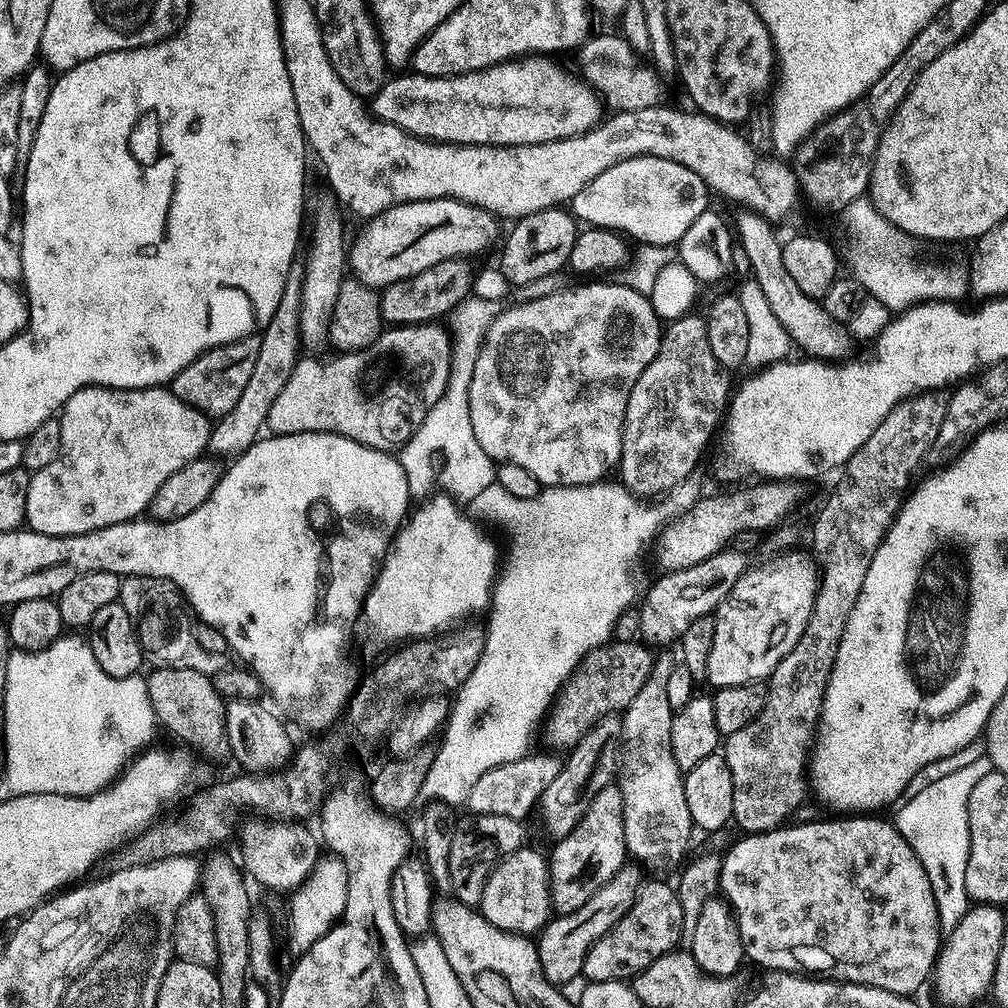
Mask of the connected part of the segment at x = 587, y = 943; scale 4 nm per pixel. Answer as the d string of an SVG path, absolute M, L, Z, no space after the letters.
M636 862L625 863L584 906L572 913L557 915L540 929L536 952L540 955L542 974L551 984L565 986L564 984L570 983L575 976L579 977L583 973L584 959L594 942L598 942L598 938L609 932L627 914L636 900L636 892L642 883L639 867L641 868L641 865Z

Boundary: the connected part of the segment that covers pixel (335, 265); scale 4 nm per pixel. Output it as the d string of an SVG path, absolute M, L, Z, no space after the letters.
M324 212L320 216L320 225L316 228L316 237L312 240L312 246L310 248L309 256L306 256L306 275L304 277L304 298L302 300L302 314L300 315L300 336L302 339L302 344L305 349L316 350L316 348L321 343L322 345L327 341L328 338L328 323L330 322L330 314L334 308L334 301L338 298L338 290L342 286L342 282L346 279L346 261L349 259L350 252L346 247L346 240L344 244L344 220L336 212Z

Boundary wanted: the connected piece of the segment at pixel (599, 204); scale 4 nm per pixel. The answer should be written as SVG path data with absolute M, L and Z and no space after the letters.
M639 156L610 166L590 182L570 202L577 221L593 228L611 228L613 232L645 244L679 245L682 234L698 214L709 211L710 189L694 170L673 160L657 156Z

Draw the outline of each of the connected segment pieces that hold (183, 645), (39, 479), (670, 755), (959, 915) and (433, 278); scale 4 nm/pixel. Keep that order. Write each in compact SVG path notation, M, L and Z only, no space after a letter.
M125 576L120 581L120 605L130 614L136 627L140 649L144 651L144 659L152 668L177 668L178 670L198 670L207 676L215 676L218 670L226 666L225 654L210 654L210 650L202 650L196 637L196 624L190 611L184 593L174 582L166 578L153 576Z
M161 386L159 388L79 388L74 395L64 403L58 419L62 426L62 446L58 458L50 462L50 466L42 466L42 470L31 473L28 481L28 493L26 494L26 514L24 519L27 527L33 532L41 532L47 536L73 536L74 534L86 534L90 530L102 530L106 526L114 526L118 522L126 522L143 517L149 511L152 499L158 494L158 488L162 486L170 474L182 470L192 460L205 455L208 448L208 439L212 437L213 421L199 412L197 408L191 408L186 402L182 402L171 390Z
M661 655L652 668L650 678L646 678L646 686L642 686L638 694L634 694L634 702L630 702L630 706L622 713L624 735L622 755L618 760L618 785L624 795L625 842L628 852L637 861L645 865L648 863L652 868L675 868L676 870L685 863L689 855L688 843L692 840L694 825L690 818L690 809L686 807L684 773L678 766L676 749L672 746L674 709L670 706L668 695L666 695L666 681L670 679L672 667L674 667L674 660Z
M987 754L982 755L970 762L970 766L962 766L962 770L954 770L954 774L946 774L946 778L938 778L938 782L930 782L930 786L918 790L918 794L908 796L900 813L894 817L896 831L914 850L930 878L940 926L948 934L955 931L970 907L966 890L966 862L970 854L970 794L974 794L974 786L978 786L978 782L982 782L982 778L993 770L992 760Z
M467 259L443 260L405 280L389 284L379 293L380 318L385 325L427 324L447 317L453 308L469 299L471 277Z

